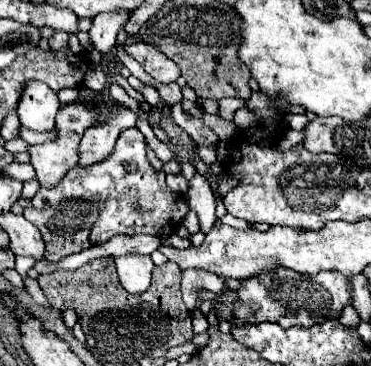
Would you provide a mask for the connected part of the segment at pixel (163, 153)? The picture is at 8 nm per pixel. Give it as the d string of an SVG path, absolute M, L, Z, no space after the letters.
M140 112L140 120L138 120L138 124L136 124L136 128L144 134L144 138L146 138L146 144L148 144L148 148L156 154L156 158L158 160L162 160L162 162L168 162L168 160L172 160L172 150L162 142L162 140L158 140L156 136L154 136L154 132L152 132L152 128L148 126L148 122L146 122L146 118L148 118L148 114L146 112Z

